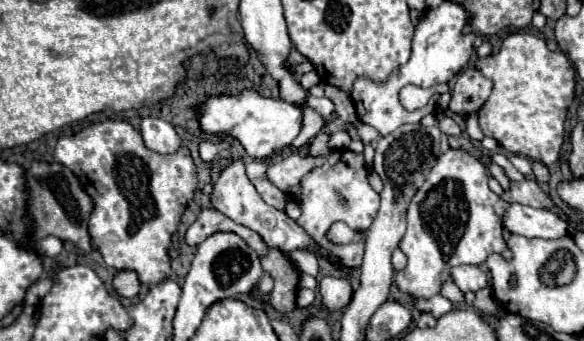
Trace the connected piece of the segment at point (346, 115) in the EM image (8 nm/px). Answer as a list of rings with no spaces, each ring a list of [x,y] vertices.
[[[322,85],[322,87],[324,87],[326,97],[336,105],[336,115],[344,123],[354,123],[358,117],[356,117],[356,109],[354,109],[354,103],[348,97],[348,93],[344,93],[344,91],[340,91],[338,87],[332,87],[332,85]]]

